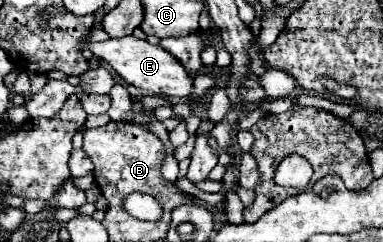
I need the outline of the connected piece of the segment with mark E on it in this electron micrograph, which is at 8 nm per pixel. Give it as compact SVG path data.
M123 36L123 38L109 38L105 42L91 42L89 50L97 58L105 60L127 84L131 84L135 88L141 88L147 94L181 98L181 96L189 96L193 92L191 76L161 46L151 46L149 42L139 40L135 36Z

